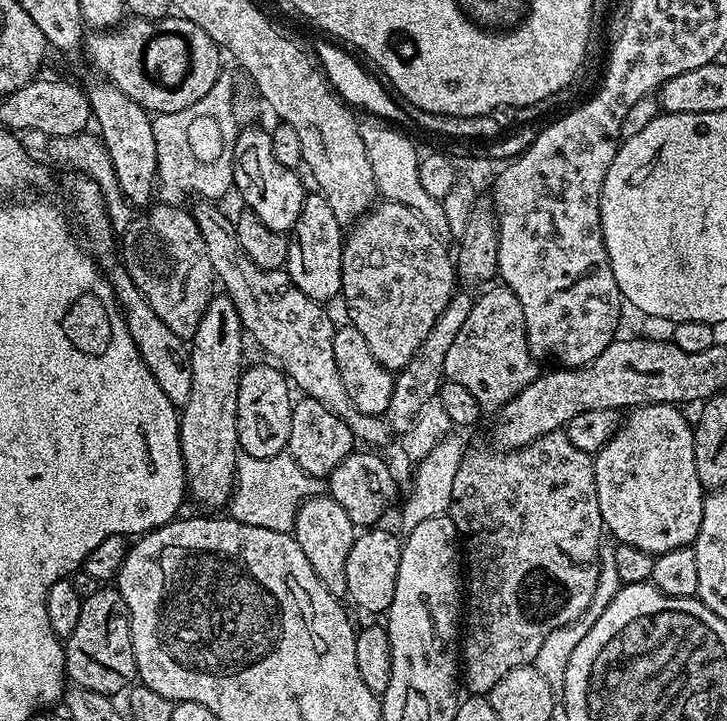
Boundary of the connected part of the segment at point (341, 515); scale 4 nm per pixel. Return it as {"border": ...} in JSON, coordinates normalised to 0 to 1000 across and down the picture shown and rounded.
{"border":[[[450,685],[426,689],[409,707],[404,742],[415,768],[421,768],[421,779],[426,779],[432,796],[437,796],[437,807],[448,813],[455,827],[472,828],[476,822],[476,773],[492,742],[491,728],[476,718],[476,707]]]}

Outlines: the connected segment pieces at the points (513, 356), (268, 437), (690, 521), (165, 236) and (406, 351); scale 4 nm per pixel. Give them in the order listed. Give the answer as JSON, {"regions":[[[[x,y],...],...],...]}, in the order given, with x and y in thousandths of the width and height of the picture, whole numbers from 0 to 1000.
{"regions":[[[[684,397],[684,399],[677,399],[673,398],[670,402],[666,404],[671,404],[673,405],[666,405],[662,408],[662,411],[656,409],[653,412],[653,415],[651,415],[649,419],[649,429],[646,430],[646,441],[641,441],[641,448],[635,451],[635,458],[630,458],[630,469],[624,469],[624,476],[622,476],[622,479],[619,479],[619,487],[615,488],[613,491],[613,508],[611,509],[611,519],[612,523],[615,523],[615,526],[618,527],[623,527],[624,530],[630,530],[633,531],[633,534],[635,535],[641,535],[641,541],[646,541],[646,546],[652,546],[652,552],[657,552],[657,563],[662,566],[662,569],[664,569],[667,573],[677,574],[681,573],[684,569],[689,567],[693,564],[693,560],[696,558],[702,558],[703,555],[706,555],[706,552],[710,551],[710,548],[713,548],[713,545],[719,541],[719,538],[722,538],[724,535],[729,535],[729,530],[735,530],[737,527],[737,523],[740,520],[740,501],[737,501],[735,498],[735,495],[732,495],[732,488],[729,487],[729,484],[726,483],[726,470],[724,469],[724,441],[721,440],[721,437],[718,436],[718,419],[713,419],[713,413],[710,412],[710,409],[707,409],[703,402],[700,402],[700,399],[692,398],[692,397]]],[[[373,503],[369,505],[352,505],[348,510],[347,506],[337,509],[327,535],[325,601],[330,627],[355,637],[371,635],[395,623],[404,559],[404,549],[396,545],[399,533],[389,515]]],[[[887,560],[868,567],[846,603],[817,632],[817,669],[832,734],[843,738],[851,753],[875,757],[900,773],[956,756],[966,730],[971,678],[963,673],[960,652],[955,646],[953,589],[937,571],[931,562],[922,560]]],[[[230,280],[210,282],[187,298],[193,300],[184,301],[168,322],[171,372],[201,419],[206,419],[206,430],[212,430],[245,469],[263,473],[294,409],[294,384],[283,354],[283,336],[278,336],[278,319],[272,319],[272,308],[267,308],[257,287]]],[[[530,276],[508,288],[477,318],[470,347],[470,417],[479,426],[483,454],[490,455],[498,469],[503,469],[509,491],[514,491],[514,497],[520,497],[520,502],[525,502],[535,516],[549,516],[558,502],[564,502],[564,497],[569,497],[569,485],[580,480],[602,436],[613,430],[613,419],[619,419],[629,394],[618,340],[602,336],[591,325],[582,302],[558,284]]]]}

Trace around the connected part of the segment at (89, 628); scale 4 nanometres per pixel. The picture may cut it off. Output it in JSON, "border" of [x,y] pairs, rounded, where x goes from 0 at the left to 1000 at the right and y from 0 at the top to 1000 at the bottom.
{"border":[[[139,813],[113,835],[107,868],[88,893],[88,931],[103,953],[139,960],[146,967],[153,967],[154,960],[169,961],[188,947],[176,842],[160,814]]]}

